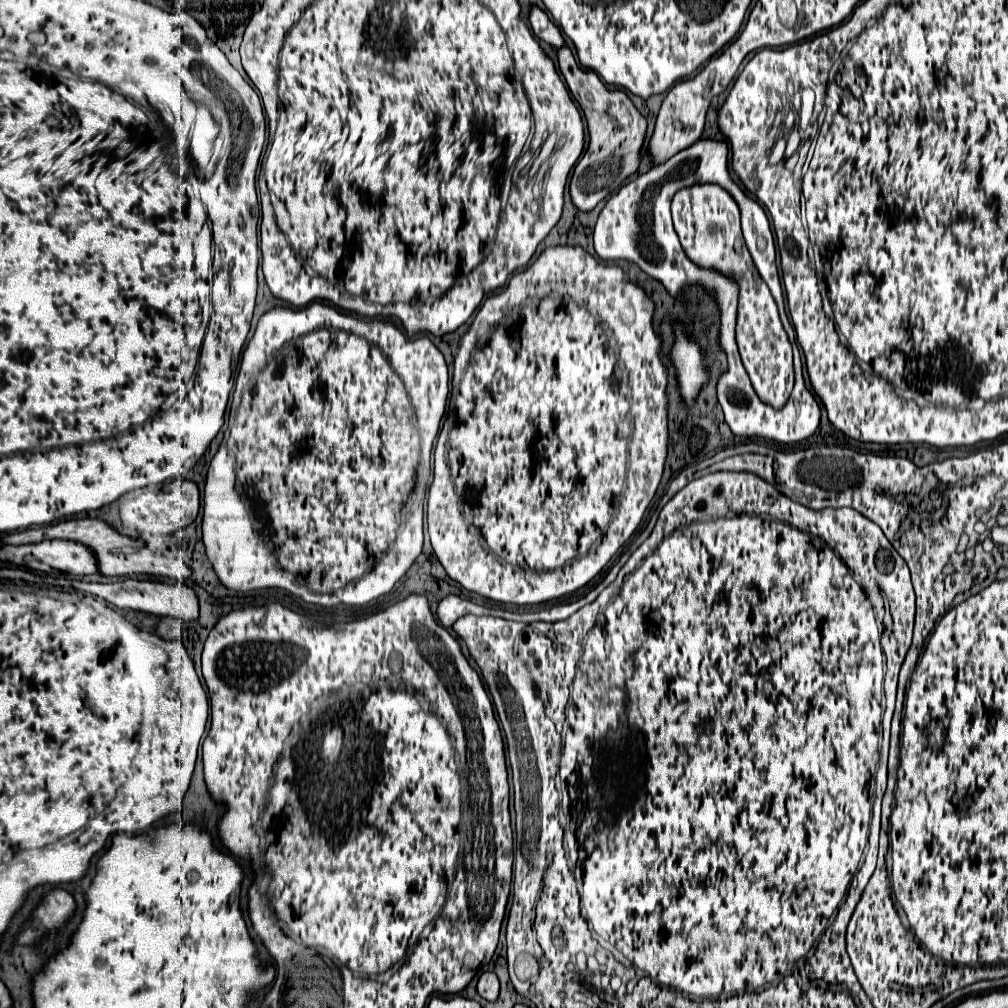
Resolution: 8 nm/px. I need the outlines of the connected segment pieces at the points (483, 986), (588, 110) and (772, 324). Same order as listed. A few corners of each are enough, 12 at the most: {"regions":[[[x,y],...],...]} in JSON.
{"regions":[[[484,972],[478,980],[478,994],[496,1002],[500,982],[494,972]],[[558,68],[588,122],[590,144],[570,178],[588,212],[638,170],[648,122],[624,90]],[[720,186],[671,202],[688,258],[738,282],[736,344],[760,400],[782,408],[792,346]]]}

